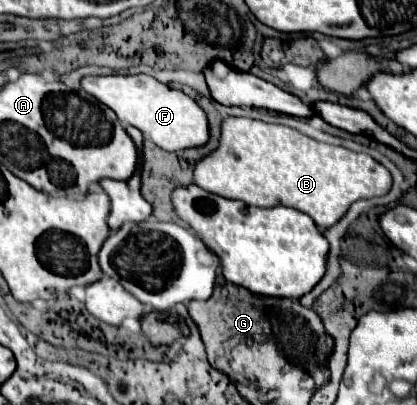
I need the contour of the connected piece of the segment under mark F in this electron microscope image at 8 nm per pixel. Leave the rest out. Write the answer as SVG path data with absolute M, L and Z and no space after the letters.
M149 75L85 77L81 85L89 95L111 107L117 113L119 121L137 127L147 139L153 139L153 143L165 151L201 147L209 141L209 121L199 103L183 91L169 89Z

